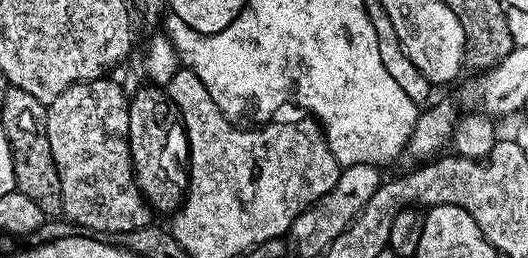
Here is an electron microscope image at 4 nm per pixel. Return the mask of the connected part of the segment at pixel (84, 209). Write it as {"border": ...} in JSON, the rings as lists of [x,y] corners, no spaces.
{"border":[[[102,77],[88,79],[86,83],[72,83],[63,93],[59,93],[59,97],[55,97],[55,101],[47,105],[45,132],[47,141],[51,141],[51,157],[55,157],[55,169],[59,169],[59,185],[63,193],[61,215],[86,232],[100,233],[105,237],[120,237],[128,231],[150,226],[151,208],[145,202],[133,179],[133,162],[129,152],[127,91],[125,95],[124,89],[115,80],[109,78]]]}

